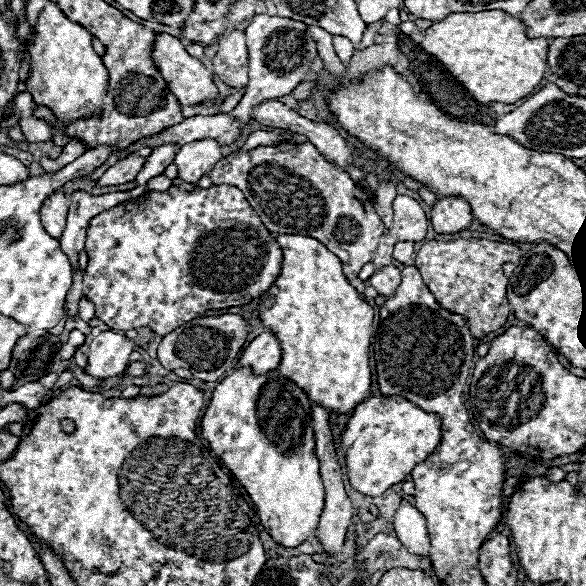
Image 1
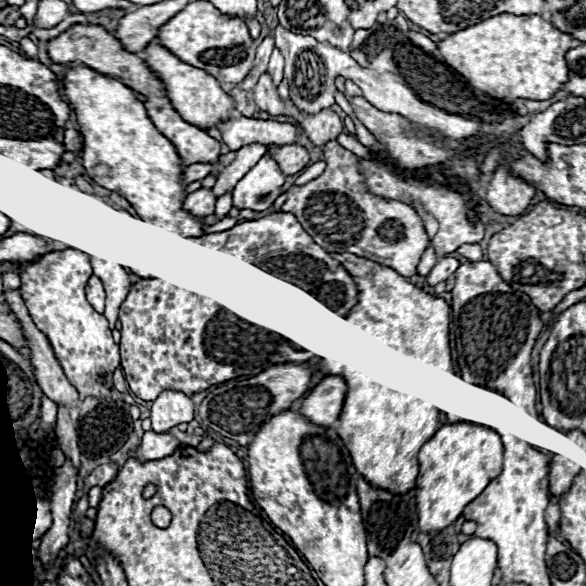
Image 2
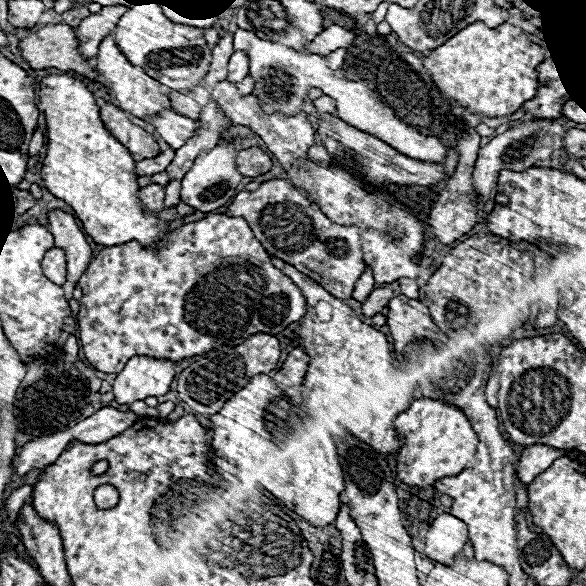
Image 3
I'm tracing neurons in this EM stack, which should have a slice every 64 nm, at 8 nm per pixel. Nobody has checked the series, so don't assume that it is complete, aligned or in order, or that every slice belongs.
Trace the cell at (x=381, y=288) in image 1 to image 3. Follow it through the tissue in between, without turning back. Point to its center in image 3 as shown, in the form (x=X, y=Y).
(x=380, y=298)

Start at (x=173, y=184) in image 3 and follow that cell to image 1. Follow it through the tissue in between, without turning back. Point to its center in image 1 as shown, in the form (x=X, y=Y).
(x=161, y=183)

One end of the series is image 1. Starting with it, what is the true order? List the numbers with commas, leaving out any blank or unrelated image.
1, 2, 3

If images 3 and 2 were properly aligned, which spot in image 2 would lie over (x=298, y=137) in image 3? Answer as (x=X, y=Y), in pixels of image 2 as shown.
(x=331, y=126)

